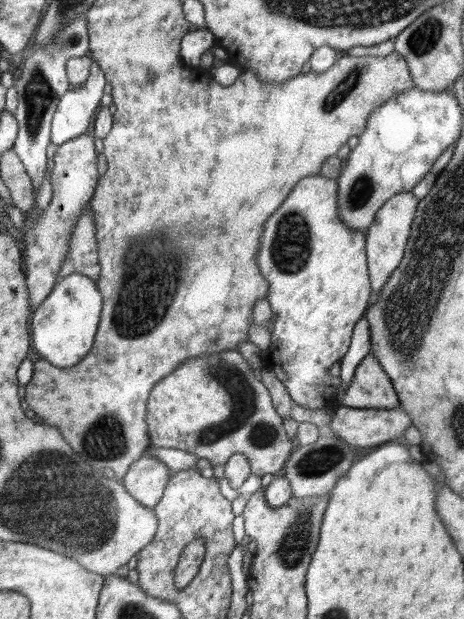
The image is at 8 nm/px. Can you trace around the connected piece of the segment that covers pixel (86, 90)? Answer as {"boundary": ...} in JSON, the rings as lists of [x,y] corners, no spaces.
{"boundary":[[[91,59],[89,77],[81,88],[68,90],[59,100],[51,122],[51,142],[60,146],[84,134],[94,112],[101,107],[100,99],[106,86],[104,71]]]}

